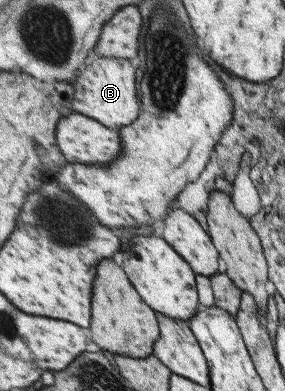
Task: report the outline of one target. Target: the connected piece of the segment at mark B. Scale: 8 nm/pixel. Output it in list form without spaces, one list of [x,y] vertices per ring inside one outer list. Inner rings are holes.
[[[92,54],[81,77],[77,79],[77,95],[73,107],[109,128],[132,125],[140,118],[142,111],[142,101],[137,91],[136,61]]]

